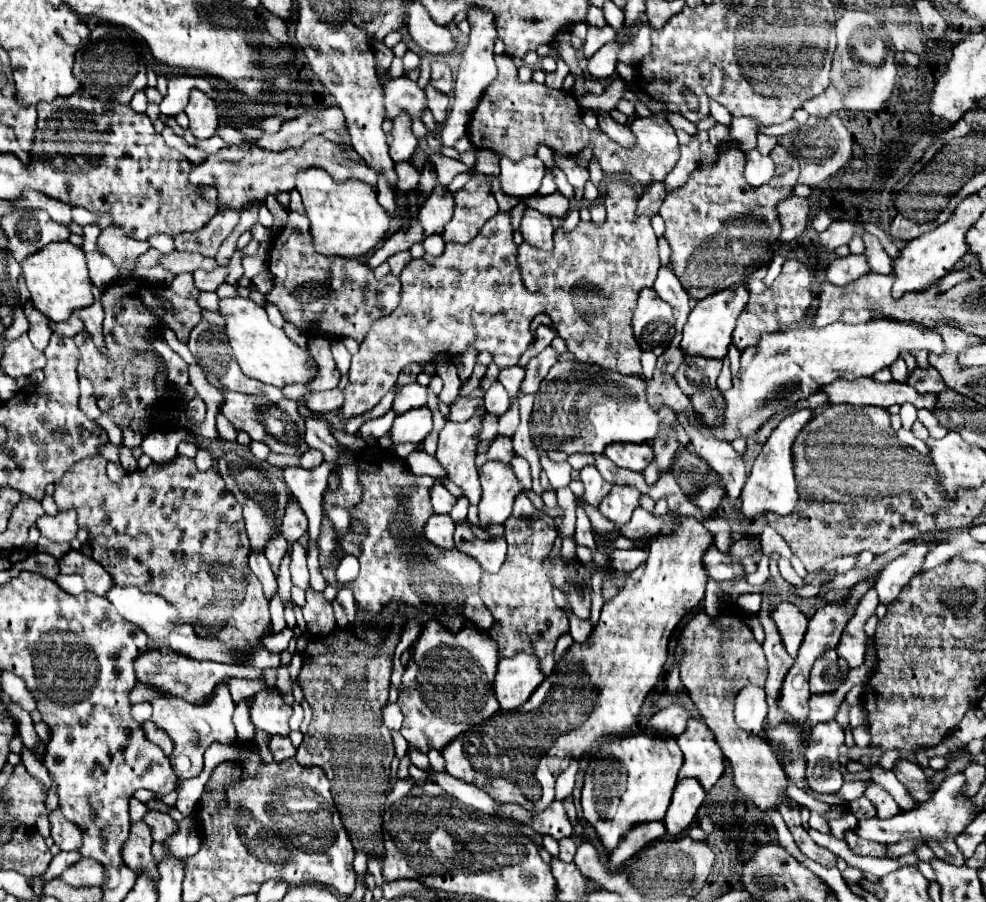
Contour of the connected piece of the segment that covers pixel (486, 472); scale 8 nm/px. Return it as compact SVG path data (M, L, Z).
M501 461L483 463L479 467L479 481L483 491L477 509L481 527L487 529L493 523L503 523L511 515L513 499L523 491L523 485L517 481L511 467Z

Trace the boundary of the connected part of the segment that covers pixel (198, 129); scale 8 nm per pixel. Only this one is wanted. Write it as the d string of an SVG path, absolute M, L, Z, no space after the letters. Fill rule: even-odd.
M199 89L191 91L189 105L187 105L185 113L189 117L189 129L193 131L193 135L197 139L211 137L219 127L217 103L213 99L209 99L205 93L201 93Z

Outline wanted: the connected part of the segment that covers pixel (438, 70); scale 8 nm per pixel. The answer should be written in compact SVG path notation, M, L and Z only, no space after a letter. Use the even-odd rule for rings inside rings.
M441 61L431 63L431 79L433 79L433 85L441 93L451 93L451 87L453 87L453 71L451 71L451 67L447 63L441 63Z

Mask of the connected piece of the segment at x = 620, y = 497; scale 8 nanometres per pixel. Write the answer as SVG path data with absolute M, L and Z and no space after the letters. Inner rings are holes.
M613 485L609 495L599 503L599 511L611 519L617 527L625 525L631 519L631 513L635 507L639 507L641 491L627 485Z

